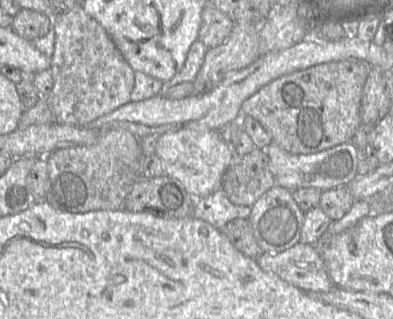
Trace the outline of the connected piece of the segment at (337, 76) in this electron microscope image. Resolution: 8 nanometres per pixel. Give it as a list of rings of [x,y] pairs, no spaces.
[[[345,59],[285,74],[246,99],[241,105],[241,112],[256,119],[270,134],[272,142],[292,154],[317,153],[350,142],[362,124],[360,105],[370,68],[371,66],[362,60]]]

